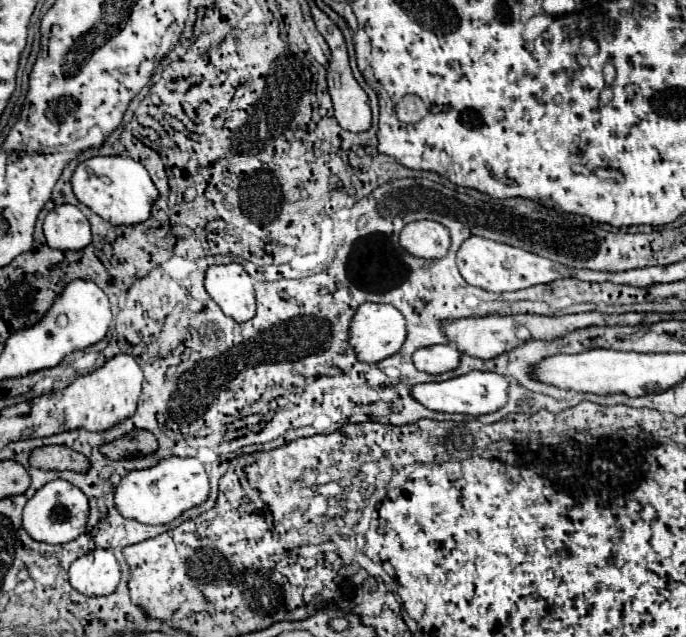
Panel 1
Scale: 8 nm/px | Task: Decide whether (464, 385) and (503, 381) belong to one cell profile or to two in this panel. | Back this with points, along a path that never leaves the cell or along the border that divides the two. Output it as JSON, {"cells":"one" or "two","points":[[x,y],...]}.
{"cells":"one","points":[[470,383]]}

